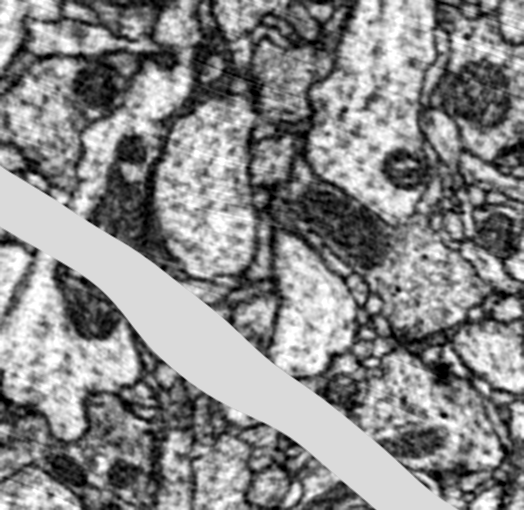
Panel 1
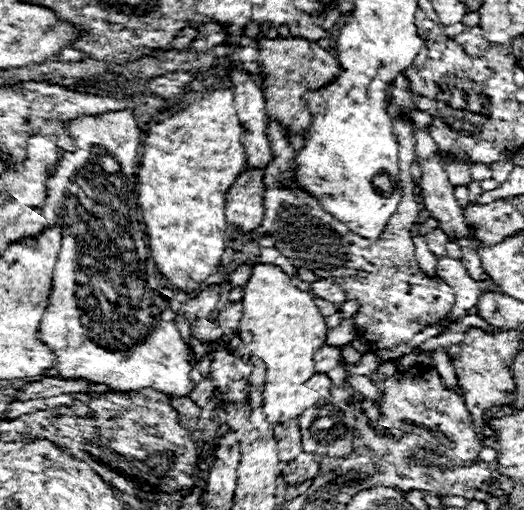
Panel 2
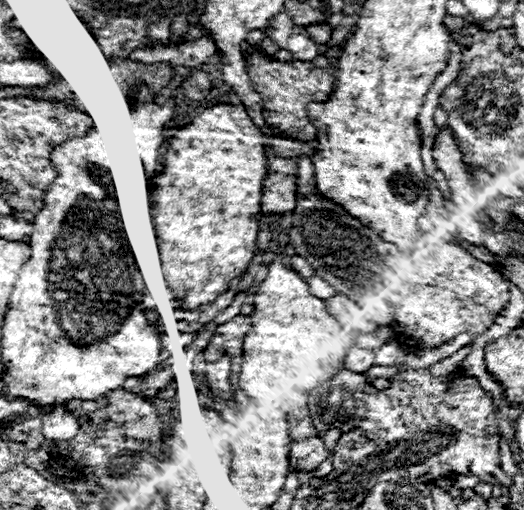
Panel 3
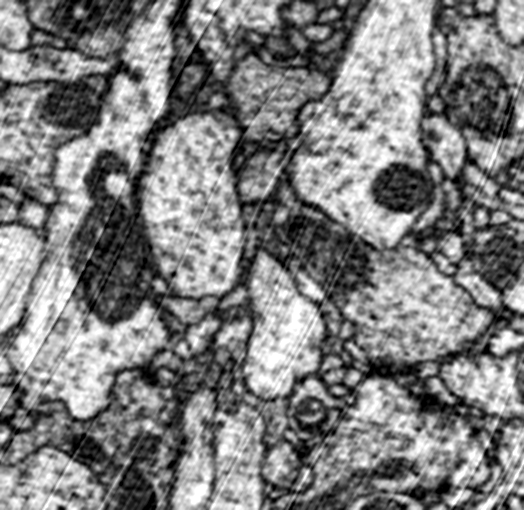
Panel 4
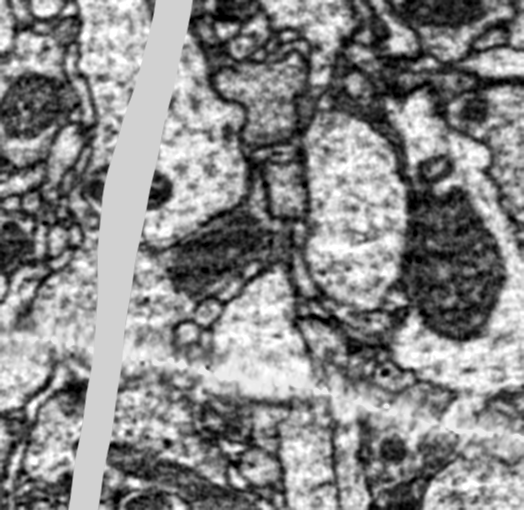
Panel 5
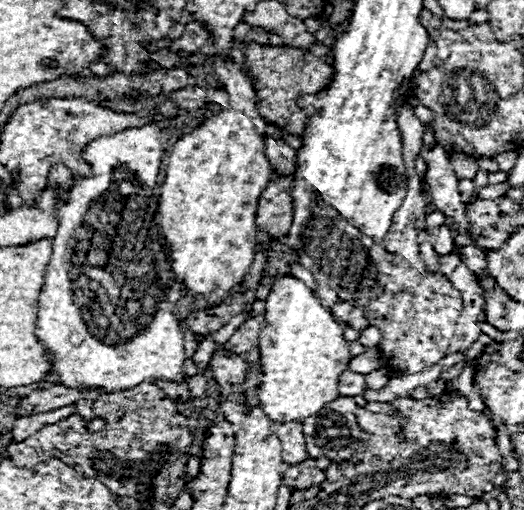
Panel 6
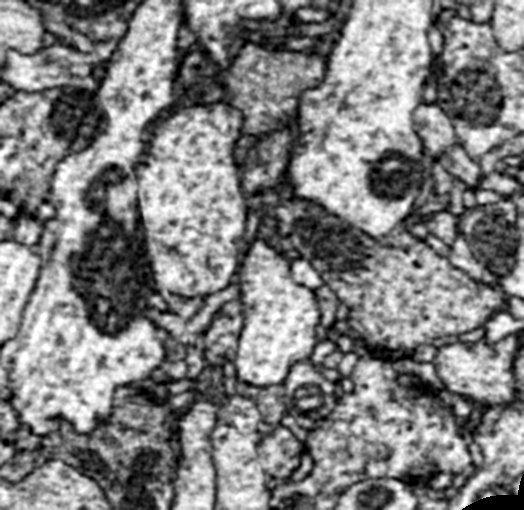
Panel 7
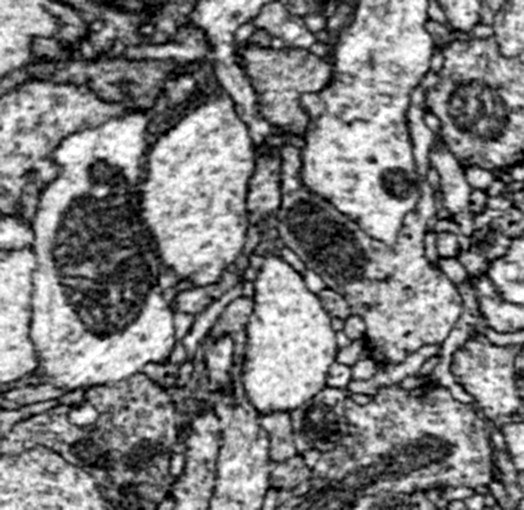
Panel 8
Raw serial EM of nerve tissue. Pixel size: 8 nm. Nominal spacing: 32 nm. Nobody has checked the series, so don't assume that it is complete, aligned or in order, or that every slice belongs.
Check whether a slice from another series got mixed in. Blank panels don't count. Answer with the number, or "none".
none

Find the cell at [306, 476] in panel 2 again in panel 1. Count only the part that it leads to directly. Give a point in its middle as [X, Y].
[269, 487]

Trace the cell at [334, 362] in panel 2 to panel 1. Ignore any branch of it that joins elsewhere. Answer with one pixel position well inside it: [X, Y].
[361, 351]

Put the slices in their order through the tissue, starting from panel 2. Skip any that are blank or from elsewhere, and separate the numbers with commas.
2, 6, 8, 3, 5, 1, 4, 7

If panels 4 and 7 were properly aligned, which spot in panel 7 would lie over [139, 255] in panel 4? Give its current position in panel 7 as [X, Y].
[140, 271]

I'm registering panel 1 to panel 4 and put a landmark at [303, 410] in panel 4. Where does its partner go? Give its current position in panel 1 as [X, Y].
[333, 383]

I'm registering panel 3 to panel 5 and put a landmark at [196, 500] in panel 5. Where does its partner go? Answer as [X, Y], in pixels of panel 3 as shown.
[361, 487]

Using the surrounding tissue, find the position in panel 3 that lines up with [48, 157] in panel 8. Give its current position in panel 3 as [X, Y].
[50, 158]

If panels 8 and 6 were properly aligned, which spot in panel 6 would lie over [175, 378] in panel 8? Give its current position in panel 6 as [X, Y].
[186, 391]

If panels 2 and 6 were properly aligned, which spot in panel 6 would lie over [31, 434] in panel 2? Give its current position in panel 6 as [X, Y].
[43, 455]

